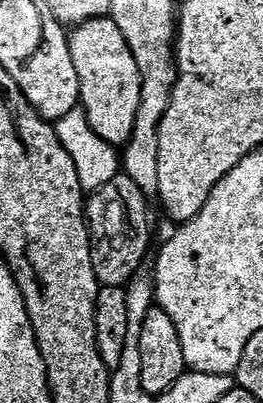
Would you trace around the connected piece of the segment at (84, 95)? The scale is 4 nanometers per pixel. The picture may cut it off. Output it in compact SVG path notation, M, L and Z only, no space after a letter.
M113 18L89 20L77 25L69 33L68 39L72 62L76 66L80 107L85 112L92 130L96 130L96 134L100 134L100 138L104 138L104 142L115 146L125 146L134 132L136 114L142 101L142 75L136 66L136 58L128 46L128 42L124 42L124 34L120 34L120 26L116 26Z

